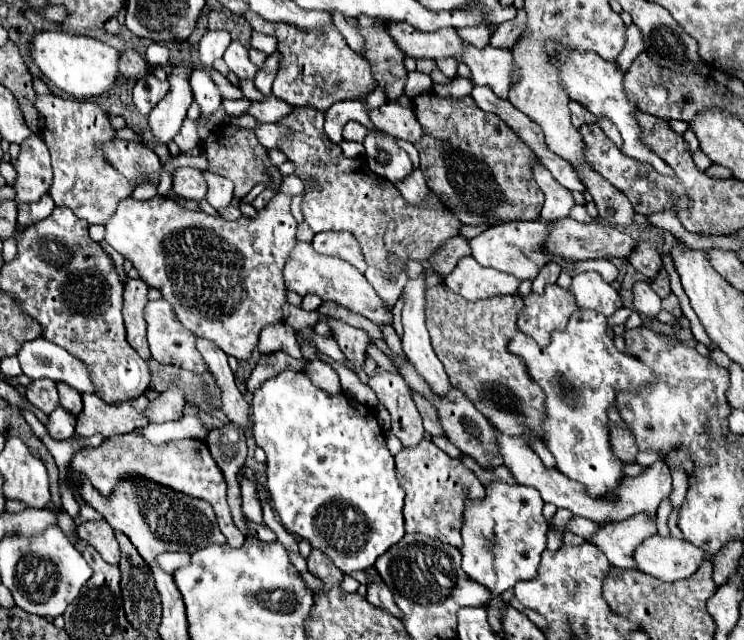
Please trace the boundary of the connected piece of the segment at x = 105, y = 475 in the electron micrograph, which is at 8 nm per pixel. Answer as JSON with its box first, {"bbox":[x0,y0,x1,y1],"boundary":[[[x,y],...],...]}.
{"bbox":[67,433,245,547],"boundary":[[[137,433],[105,439],[99,447],[85,447],[73,455],[69,463],[67,481],[77,491],[85,479],[105,497],[109,497],[115,491],[115,487],[125,479],[147,479],[163,487],[169,487],[173,491],[185,493],[189,497],[209,501],[215,509],[221,533],[227,537],[227,543],[231,547],[241,547],[245,541],[245,537],[237,531],[231,519],[231,511],[227,505],[227,485],[225,485],[223,473],[213,461],[209,447],[199,439],[181,439],[181,441],[169,441],[163,445],[151,445]]]}

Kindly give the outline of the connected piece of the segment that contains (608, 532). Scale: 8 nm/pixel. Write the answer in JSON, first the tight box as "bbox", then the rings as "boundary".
{"bbox":[589,515,655,569],"boundary":[[[635,515],[621,523],[607,523],[599,527],[589,541],[603,551],[611,565],[621,569],[635,569],[635,559],[631,559],[631,551],[635,551],[635,547],[643,539],[655,533],[655,519],[649,519],[647,515]]]}

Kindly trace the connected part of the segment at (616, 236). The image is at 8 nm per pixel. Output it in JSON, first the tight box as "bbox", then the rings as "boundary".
{"bbox":[545,217,635,259],"boundary":[[[565,217],[557,223],[553,223],[553,229],[549,233],[549,241],[547,241],[545,249],[549,253],[555,253],[555,255],[561,255],[561,257],[567,257],[567,259],[595,259],[595,257],[625,259],[635,249],[635,241],[627,233],[619,231],[613,225],[603,225],[603,223],[595,223],[595,221],[579,223],[575,219]]]}

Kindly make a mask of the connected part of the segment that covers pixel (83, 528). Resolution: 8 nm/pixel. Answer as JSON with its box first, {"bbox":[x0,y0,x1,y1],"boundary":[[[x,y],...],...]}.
{"bbox":[77,521,119,565],"boundary":[[[87,521],[77,527],[79,539],[97,549],[97,553],[111,565],[119,563],[119,543],[109,523],[103,521]]]}

